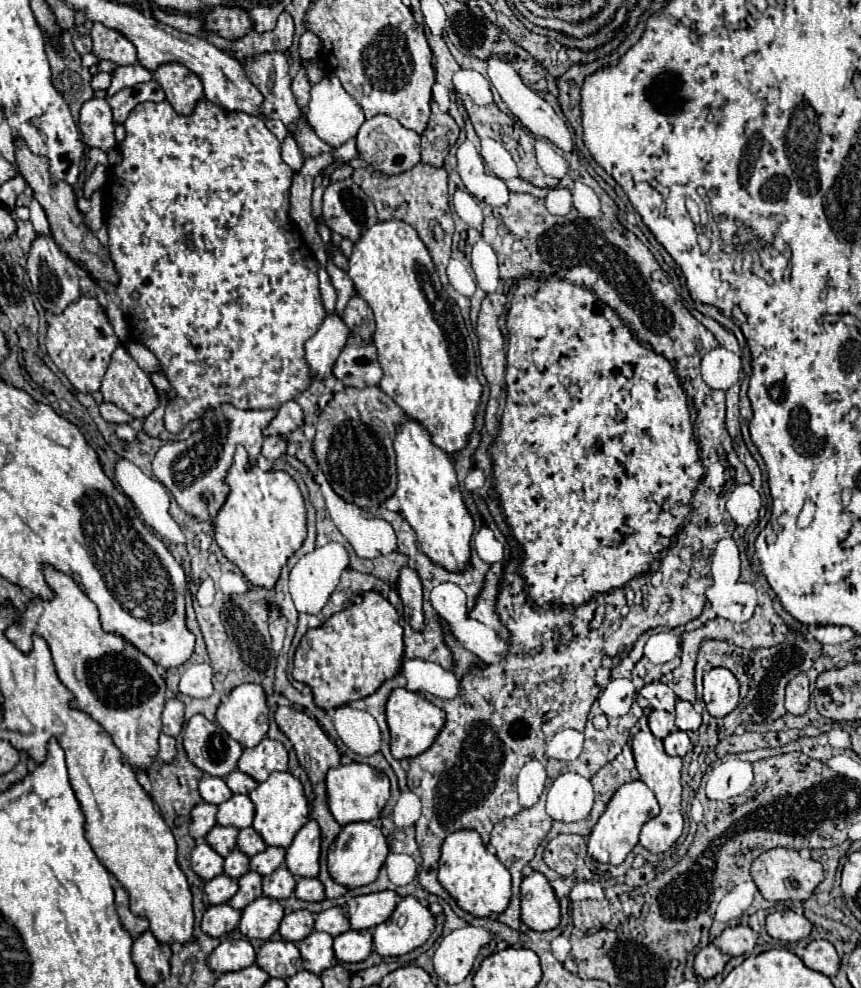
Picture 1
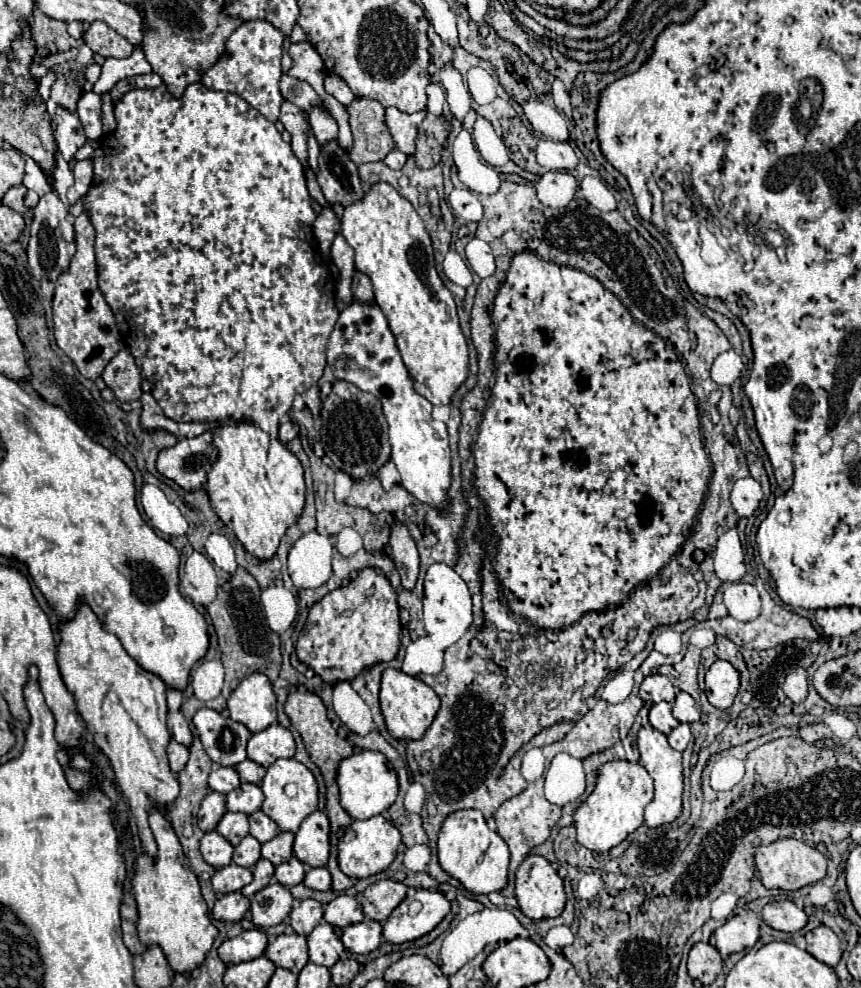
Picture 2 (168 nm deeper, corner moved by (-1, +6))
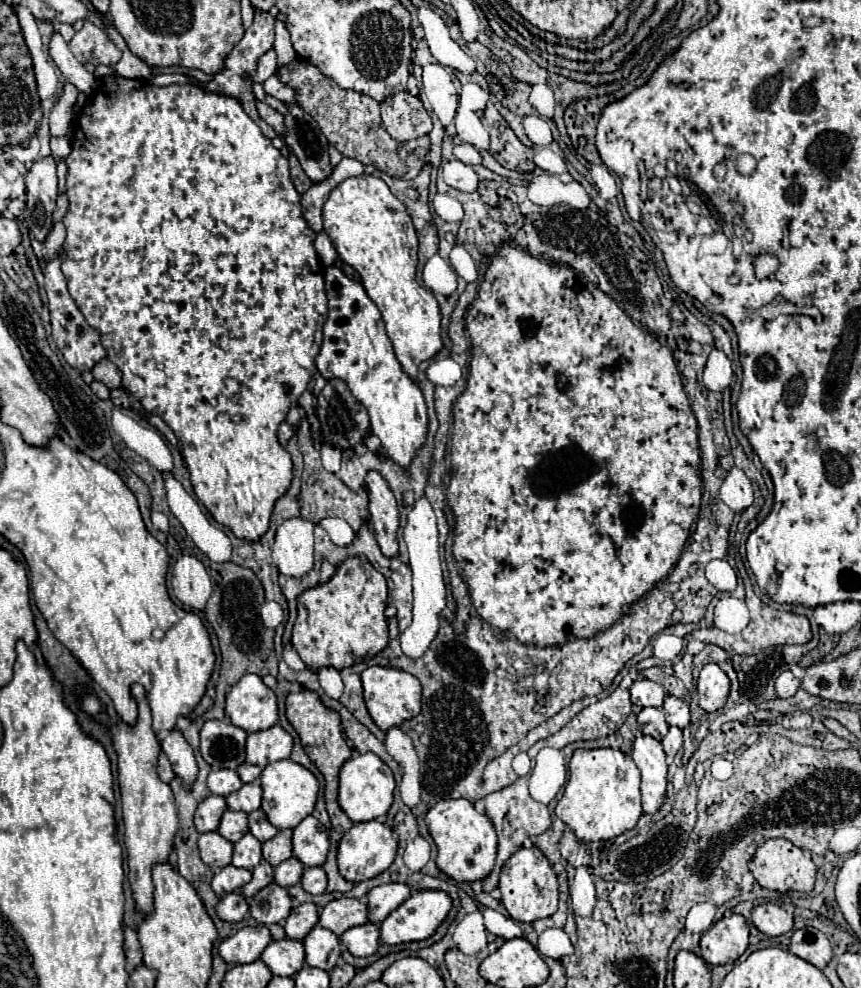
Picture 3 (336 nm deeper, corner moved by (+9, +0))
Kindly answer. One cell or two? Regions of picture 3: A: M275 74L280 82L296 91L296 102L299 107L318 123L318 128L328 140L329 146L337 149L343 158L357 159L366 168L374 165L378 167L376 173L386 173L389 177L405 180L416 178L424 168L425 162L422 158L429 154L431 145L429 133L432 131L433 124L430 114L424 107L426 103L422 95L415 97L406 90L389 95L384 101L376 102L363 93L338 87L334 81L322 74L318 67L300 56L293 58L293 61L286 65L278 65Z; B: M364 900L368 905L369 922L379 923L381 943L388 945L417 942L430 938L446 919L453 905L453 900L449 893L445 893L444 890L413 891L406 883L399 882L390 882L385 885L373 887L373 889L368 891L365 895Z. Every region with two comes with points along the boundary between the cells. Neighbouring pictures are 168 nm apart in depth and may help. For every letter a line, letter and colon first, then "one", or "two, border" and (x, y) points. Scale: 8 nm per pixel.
A: two, border (379, 102), (381, 122), (385, 130), (394, 139), (402, 141), (424, 134), (428, 135)
B: two, border (413, 891), (409, 897), (379, 923)

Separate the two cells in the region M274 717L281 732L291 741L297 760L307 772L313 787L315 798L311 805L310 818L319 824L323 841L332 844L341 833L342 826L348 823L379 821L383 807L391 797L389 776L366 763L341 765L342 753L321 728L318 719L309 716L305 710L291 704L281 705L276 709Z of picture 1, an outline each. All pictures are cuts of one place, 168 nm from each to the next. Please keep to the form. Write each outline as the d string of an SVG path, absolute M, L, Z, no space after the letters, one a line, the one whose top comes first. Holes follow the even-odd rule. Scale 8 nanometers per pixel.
M291 704L281 705L276 709L274 717L281 732L287 736L289 741L291 741L291 744L296 751L297 760L299 760L299 763L301 764L301 768L307 772L308 779L310 780L313 792L315 793L315 798L311 805L310 818L317 821L322 840L330 845L334 842L334 839L337 839L339 833L341 833L342 825L339 825L339 823L335 821L335 817L333 817L333 814L331 814L331 810L329 809L326 789L326 773L328 773L331 768L339 767L339 765L341 765L342 753L339 752L338 747L333 740L328 737L327 732L321 728L318 719L309 716L305 710L300 710L300 708L292 706Z
M349 763L331 768L326 773L326 789L329 809L339 825L348 823L379 821L383 807L391 797L389 776L366 763Z

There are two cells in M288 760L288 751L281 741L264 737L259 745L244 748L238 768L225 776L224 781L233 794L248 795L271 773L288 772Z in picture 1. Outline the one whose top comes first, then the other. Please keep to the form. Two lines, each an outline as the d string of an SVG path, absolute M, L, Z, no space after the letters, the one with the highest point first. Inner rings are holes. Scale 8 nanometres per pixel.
M264 737L259 745L244 748L238 769L261 783L275 771L288 772L288 760L288 751L281 741Z
M238 768L235 769L235 772L231 772L230 776L225 776L224 781L233 794L248 795L252 789L258 786L255 778L250 777L247 773L243 773L243 771L239 771Z

